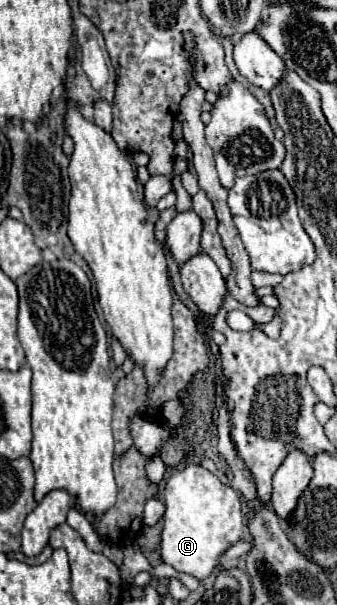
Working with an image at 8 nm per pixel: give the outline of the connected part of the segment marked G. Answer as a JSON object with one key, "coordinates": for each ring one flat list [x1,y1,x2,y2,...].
{"coordinates":[[191,461,175,471,163,491,165,515,161,533,161,557,179,573,189,573,199,581,209,577,219,557,243,535,241,501,235,489,223,485,213,473]]}

